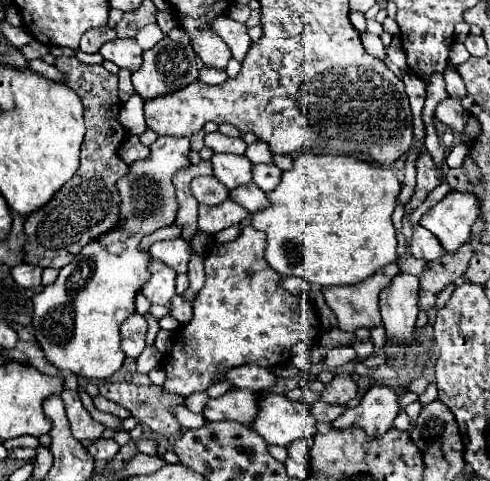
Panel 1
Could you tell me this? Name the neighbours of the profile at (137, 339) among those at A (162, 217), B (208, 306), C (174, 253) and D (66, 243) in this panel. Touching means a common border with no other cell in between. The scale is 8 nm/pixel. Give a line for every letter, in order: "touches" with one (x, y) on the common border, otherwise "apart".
A: touches (120, 334)
B: apart
C: apart
D: apart

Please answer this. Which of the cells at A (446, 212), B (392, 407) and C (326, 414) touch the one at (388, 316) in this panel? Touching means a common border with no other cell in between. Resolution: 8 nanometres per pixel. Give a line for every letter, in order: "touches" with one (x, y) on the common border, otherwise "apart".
A: apart
B: apart
C: apart

